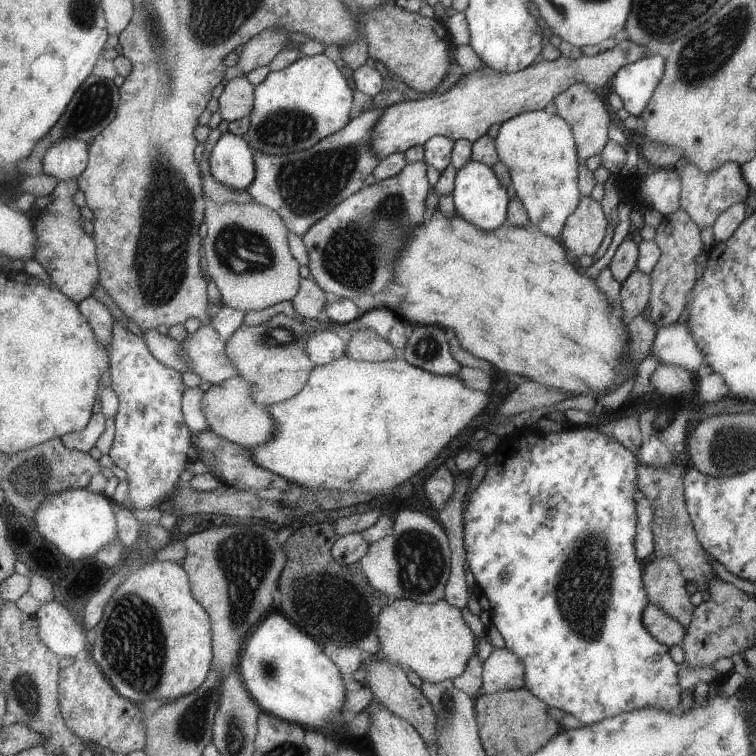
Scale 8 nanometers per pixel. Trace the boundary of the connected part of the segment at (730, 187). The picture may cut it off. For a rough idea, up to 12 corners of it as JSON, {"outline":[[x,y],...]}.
{"outline":[[687,162],[680,208],[712,226],[748,184],[738,162],[702,172]]}

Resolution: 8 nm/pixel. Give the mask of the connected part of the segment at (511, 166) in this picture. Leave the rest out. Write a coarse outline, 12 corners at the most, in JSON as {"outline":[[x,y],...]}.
{"outline":[[549,109],[495,138],[530,226],[560,239],[579,207],[571,125]]}

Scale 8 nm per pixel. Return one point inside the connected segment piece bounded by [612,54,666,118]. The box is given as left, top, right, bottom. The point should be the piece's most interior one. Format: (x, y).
(636, 83)

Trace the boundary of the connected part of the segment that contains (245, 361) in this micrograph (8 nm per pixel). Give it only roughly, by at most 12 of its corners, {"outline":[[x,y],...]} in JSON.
{"outline":[[279,313],[224,352],[259,404],[303,390],[318,326]]}

